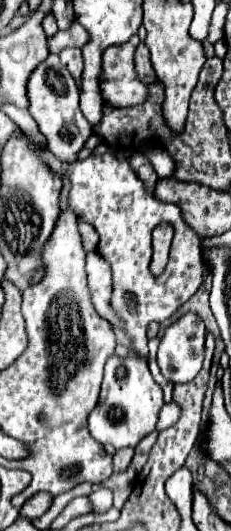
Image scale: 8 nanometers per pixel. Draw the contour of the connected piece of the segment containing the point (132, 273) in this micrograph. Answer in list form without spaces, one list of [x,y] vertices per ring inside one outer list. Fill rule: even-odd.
[[[49,150],[41,152],[43,160],[47,162],[47,166],[51,166],[53,172],[61,174],[69,172],[69,180],[71,180],[71,192],[69,192],[69,204],[73,206],[73,210],[77,212],[77,216],[85,222],[89,222],[101,236],[97,252],[111,264],[113,270],[113,298],[111,304],[117,310],[117,314],[125,320],[127,324],[127,334],[133,340],[133,348],[139,356],[147,358],[147,336],[145,330],[149,326],[149,322],[153,320],[167,320],[171,316],[171,312],[177,310],[177,306],[185,304],[203,284],[203,264],[201,264],[201,238],[197,236],[197,232],[193,232],[193,228],[185,222],[181,210],[175,204],[167,204],[155,198],[153,190],[147,190],[143,186],[143,182],[139,180],[137,172],[129,166],[127,160],[119,160],[115,154],[103,154],[103,156],[89,156],[87,160],[79,160],[75,164],[63,164],[59,162]],[[163,222],[171,222],[175,226],[175,236],[173,236],[173,244],[171,244],[171,254],[169,254],[169,262],[167,268],[159,274],[153,276],[149,270],[151,264],[151,254],[153,254],[152,232],[157,224]],[[127,294],[133,296],[133,304],[129,306]]]

